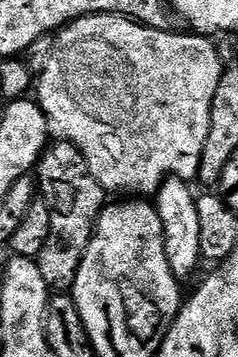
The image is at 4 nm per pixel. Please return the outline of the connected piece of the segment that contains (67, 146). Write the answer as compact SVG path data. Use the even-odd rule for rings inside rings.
M59 142L49 146L38 164L38 187L52 208L50 237L38 256L38 262L46 285L53 292L68 293L78 277L78 269L96 231L100 212L106 206L106 192L79 149L73 143Z

